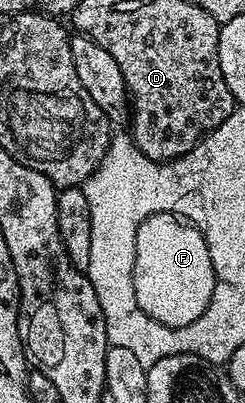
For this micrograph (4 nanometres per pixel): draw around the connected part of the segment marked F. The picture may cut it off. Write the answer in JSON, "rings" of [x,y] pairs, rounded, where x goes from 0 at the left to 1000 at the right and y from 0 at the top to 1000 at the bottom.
{"rings":[[[629,526],[563,561],[547,600],[543,722],[555,727],[559,754],[596,784],[686,814],[776,806],[829,782],[833,767],[861,752],[882,702],[849,608],[788,556],[755,553],[694,526]]]}

